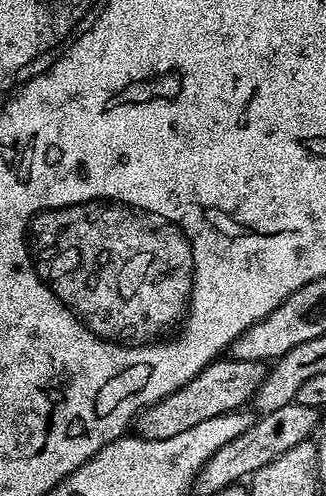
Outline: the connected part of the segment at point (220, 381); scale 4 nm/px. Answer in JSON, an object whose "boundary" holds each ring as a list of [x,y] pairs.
{"boundary":[[[219,357],[203,371],[196,373],[196,377],[188,381],[188,385],[176,389],[176,393],[168,393],[168,397],[146,408],[136,420],[137,434],[144,439],[176,437],[176,433],[193,429],[200,425],[200,421],[226,415],[229,411],[242,411],[245,403],[247,406],[253,400],[260,385],[266,380],[267,372],[265,363]]]}

